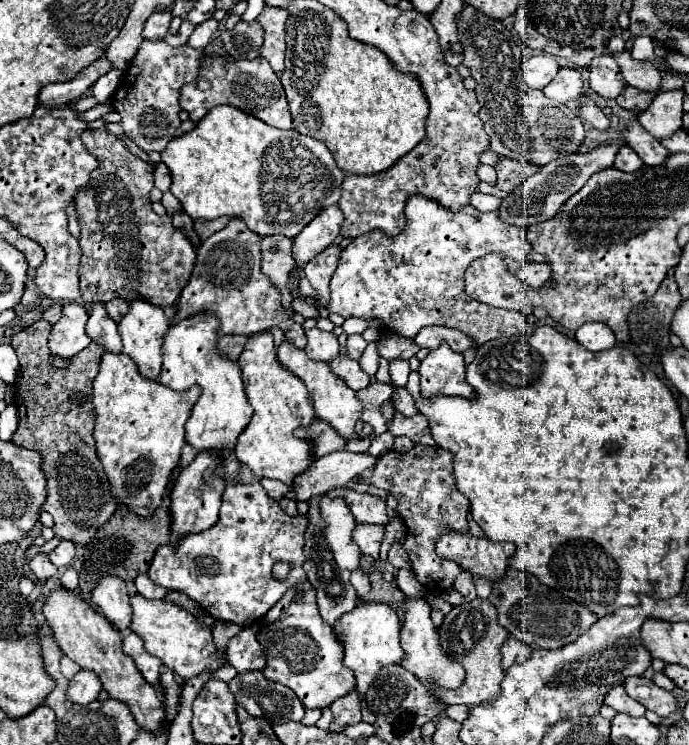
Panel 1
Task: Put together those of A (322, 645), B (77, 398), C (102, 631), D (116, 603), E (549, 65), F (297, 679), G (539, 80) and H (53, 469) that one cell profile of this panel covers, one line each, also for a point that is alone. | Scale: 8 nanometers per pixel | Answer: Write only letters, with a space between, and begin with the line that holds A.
A F
B H
C
D
E G

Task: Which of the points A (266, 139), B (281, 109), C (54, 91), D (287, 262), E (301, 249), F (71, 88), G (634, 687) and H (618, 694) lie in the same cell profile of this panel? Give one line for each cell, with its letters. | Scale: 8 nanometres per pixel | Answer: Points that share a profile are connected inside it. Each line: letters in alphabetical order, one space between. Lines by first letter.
A
B
C F
D
E
G
H

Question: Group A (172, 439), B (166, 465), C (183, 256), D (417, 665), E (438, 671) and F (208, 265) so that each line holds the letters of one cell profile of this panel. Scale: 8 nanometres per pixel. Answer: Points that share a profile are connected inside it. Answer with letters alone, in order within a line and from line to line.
A B
C
D E
F

